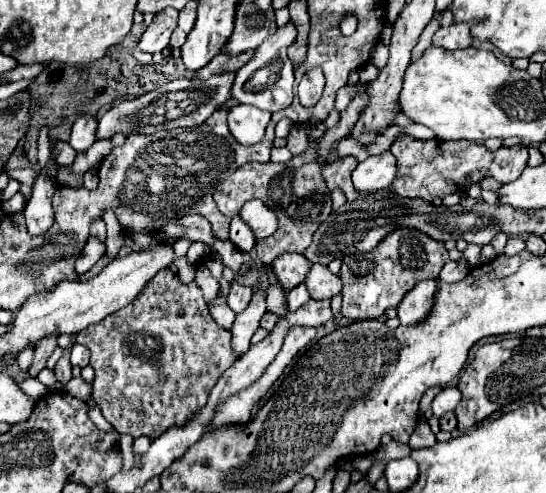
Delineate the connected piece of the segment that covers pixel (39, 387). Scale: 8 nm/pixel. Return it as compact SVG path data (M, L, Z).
M28 378L20 382L20 389L34 399L39 399L46 395L47 387L38 381L37 378Z

